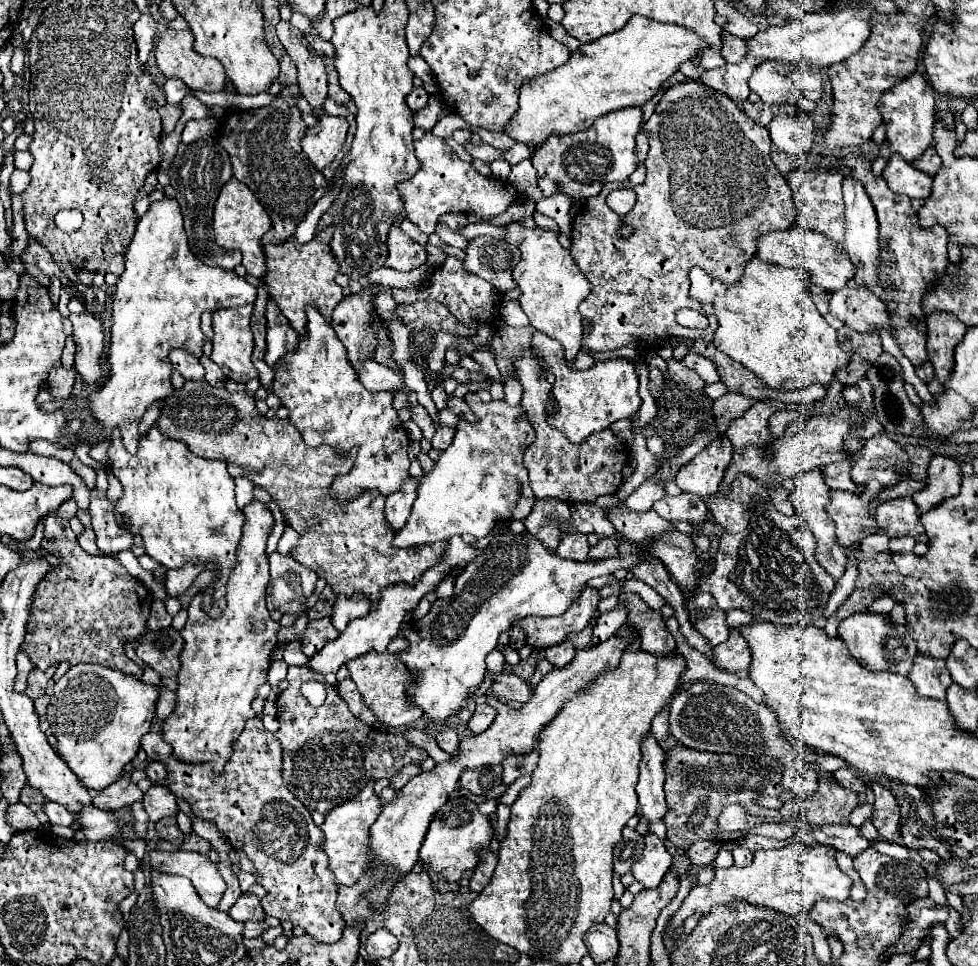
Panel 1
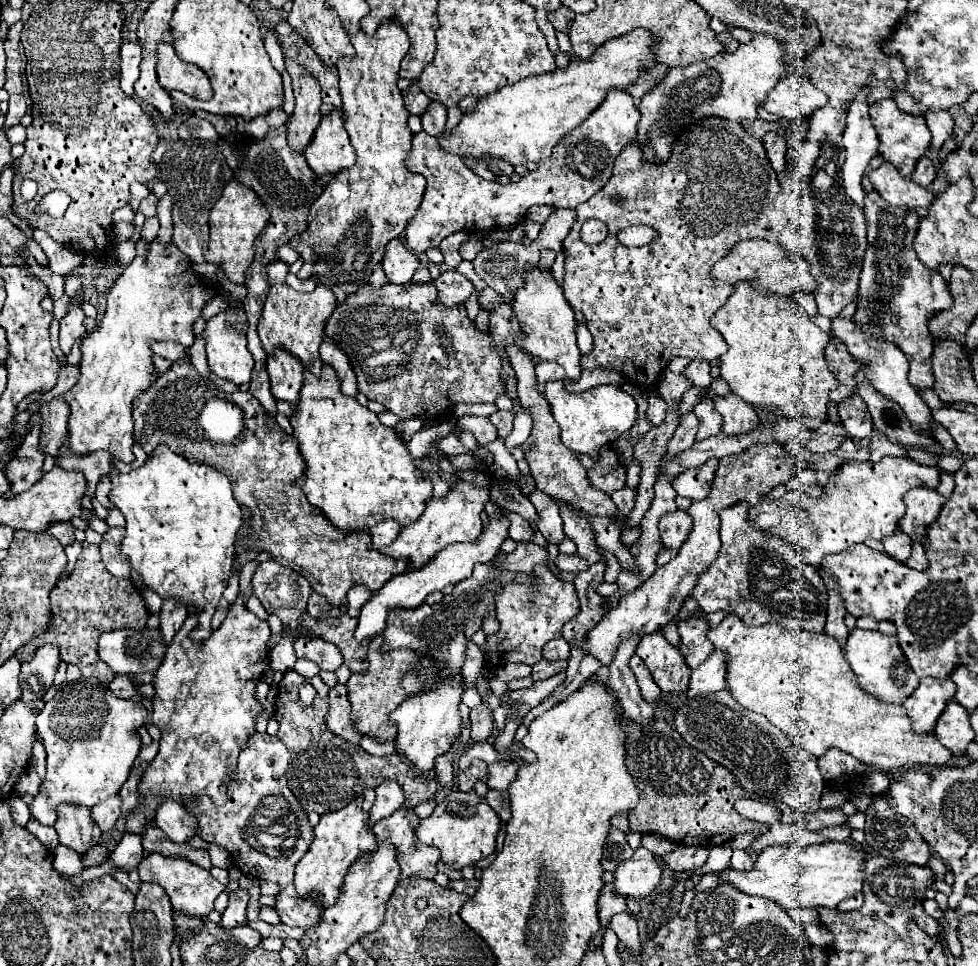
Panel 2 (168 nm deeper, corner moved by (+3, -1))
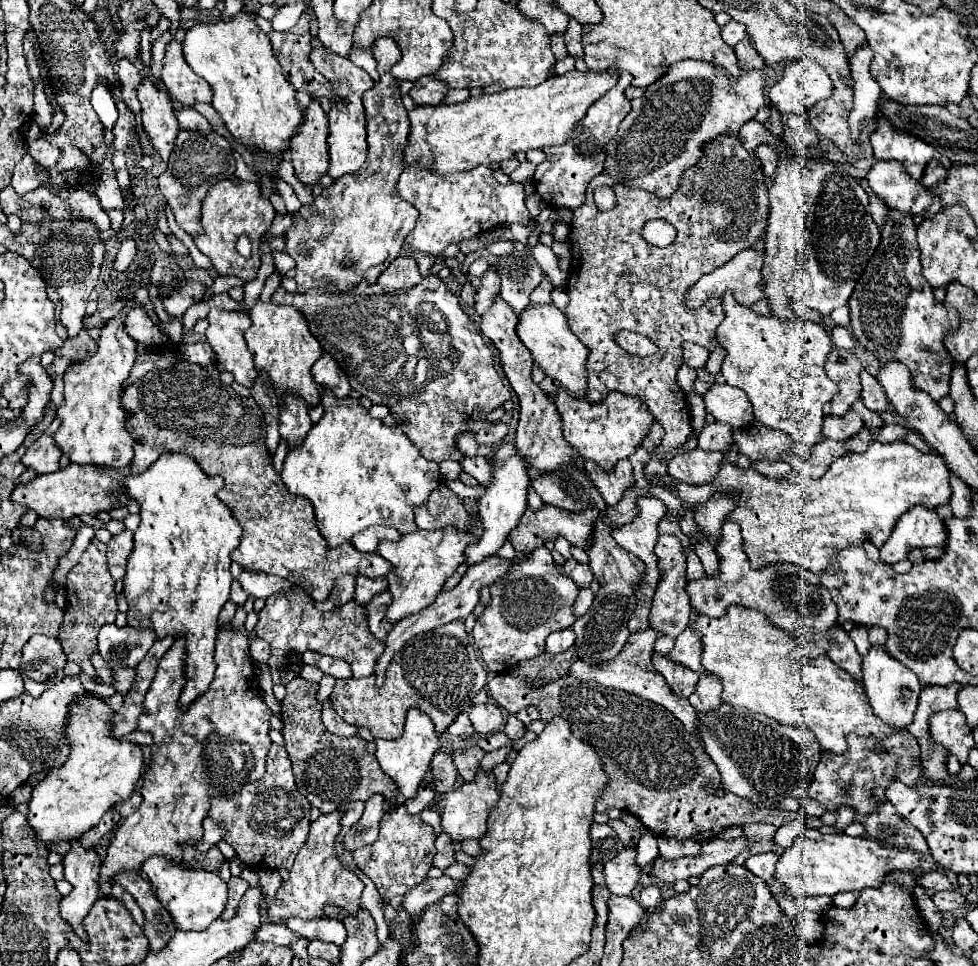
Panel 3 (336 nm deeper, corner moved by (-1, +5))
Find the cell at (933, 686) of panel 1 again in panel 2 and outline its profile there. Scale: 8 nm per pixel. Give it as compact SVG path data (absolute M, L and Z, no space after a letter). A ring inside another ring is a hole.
M920 680L920 686L906 700L904 708L908 718L912 720L912 728L918 734L932 732L938 716L944 712L946 704L954 700L956 684L946 680Z

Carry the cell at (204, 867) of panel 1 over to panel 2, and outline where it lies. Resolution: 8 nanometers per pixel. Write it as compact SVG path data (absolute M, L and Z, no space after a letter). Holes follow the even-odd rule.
M150 854L150 856L142 858L142 862L138 866L138 876L142 882L154 882L154 884L162 886L170 898L172 912L184 914L190 918L206 918L214 910L214 900L224 890L224 886L218 880L214 880L208 870L198 868L196 864L190 864L188 860L168 858L162 854Z

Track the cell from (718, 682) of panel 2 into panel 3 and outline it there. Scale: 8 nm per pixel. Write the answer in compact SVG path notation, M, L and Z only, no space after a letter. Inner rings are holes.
M702 674L698 680L698 686L694 694L690 694L690 704L696 708L696 712L708 712L720 706L720 694L722 694L722 682L718 678L710 678L710 674Z

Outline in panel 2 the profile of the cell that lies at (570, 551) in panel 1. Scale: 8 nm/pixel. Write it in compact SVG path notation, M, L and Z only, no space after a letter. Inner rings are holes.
M558 554L558 558L556 558L554 564L556 564L558 570L562 570L562 572L572 572L572 574L580 574L580 572L588 570L586 560L582 560L578 554L574 554L574 556Z

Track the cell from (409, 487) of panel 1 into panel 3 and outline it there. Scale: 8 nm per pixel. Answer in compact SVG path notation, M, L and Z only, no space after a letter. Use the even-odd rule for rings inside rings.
M370 526L360 534L354 534L350 542L360 552L376 552L380 540L398 540L402 534L390 526Z

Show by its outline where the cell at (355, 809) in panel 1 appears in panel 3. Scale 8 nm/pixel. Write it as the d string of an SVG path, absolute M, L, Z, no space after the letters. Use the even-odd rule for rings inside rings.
M334 810L330 814L322 814L318 820L314 820L310 824L310 836L296 856L296 862L290 870L290 880L280 886L274 900L268 904L270 922L280 924L282 920L292 918L292 916L298 916L304 920L322 918L324 916L322 908L326 904L342 906L348 912L358 912L364 882L358 878L358 874L354 870L350 870L346 864L340 862L340 858L336 856L336 850L334 850L336 836L342 832L342 824L340 824L342 816L344 816L344 812Z

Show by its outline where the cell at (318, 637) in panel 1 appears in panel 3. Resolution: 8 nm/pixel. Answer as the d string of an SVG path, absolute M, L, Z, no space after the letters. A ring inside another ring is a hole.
M308 650L306 654L302 654L302 660L304 660L304 664L316 664L324 674L332 674L334 678L350 678L352 676L350 666L346 666L346 662L342 662L340 658L314 654L312 650Z

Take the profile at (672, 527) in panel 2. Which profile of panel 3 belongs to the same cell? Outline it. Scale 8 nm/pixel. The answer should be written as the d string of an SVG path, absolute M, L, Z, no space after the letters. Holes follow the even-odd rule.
M660 534L658 544L654 548L658 556L658 566L662 580L658 582L656 594L654 594L654 604L652 604L652 614L650 614L650 628L676 638L688 624L690 624L690 600L686 594L686 556L682 552L682 544L676 536L672 534Z

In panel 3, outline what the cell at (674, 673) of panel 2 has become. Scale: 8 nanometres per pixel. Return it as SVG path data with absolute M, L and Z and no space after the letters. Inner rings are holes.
M652 654L654 668L666 678L668 686L682 698L688 698L696 690L696 682L700 678L698 672L686 670L686 666L678 666L676 662L670 662L668 654Z

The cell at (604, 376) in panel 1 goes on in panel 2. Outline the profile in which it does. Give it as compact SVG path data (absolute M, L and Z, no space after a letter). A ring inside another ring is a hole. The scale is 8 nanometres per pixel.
M546 382L544 390L546 400L550 402L552 414L562 430L562 444L578 454L586 454L598 460L600 448L628 434L630 428L638 422L636 400L620 390L618 386L596 386L582 394L570 394L564 390L562 382Z

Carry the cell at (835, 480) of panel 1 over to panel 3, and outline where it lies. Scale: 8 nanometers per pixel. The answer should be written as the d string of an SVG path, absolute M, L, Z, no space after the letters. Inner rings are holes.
M754 462L752 468L760 474L766 474L770 478L784 478L792 472L792 468L784 462Z

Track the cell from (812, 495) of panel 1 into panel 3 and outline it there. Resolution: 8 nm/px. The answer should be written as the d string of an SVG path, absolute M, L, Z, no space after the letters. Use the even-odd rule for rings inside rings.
M836 622L836 626L830 628L830 650L828 656L840 666L844 668L852 678L856 678L858 682L862 680L862 656L858 654L854 642L850 640L848 632L842 628L842 624Z

